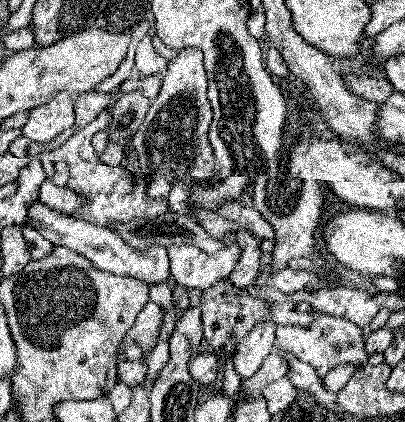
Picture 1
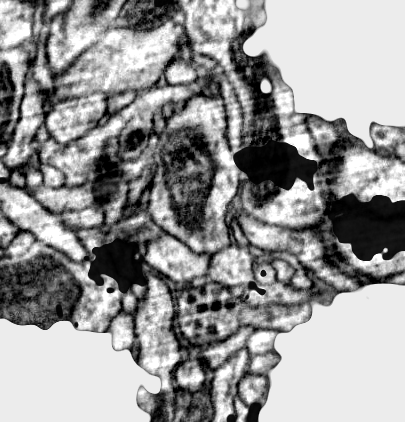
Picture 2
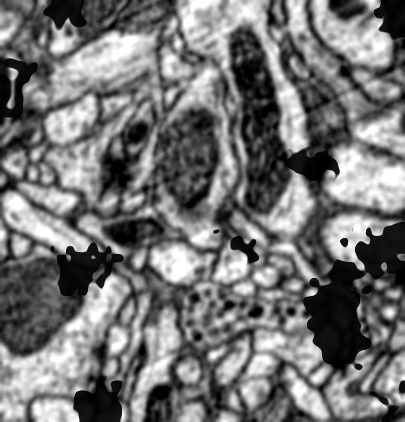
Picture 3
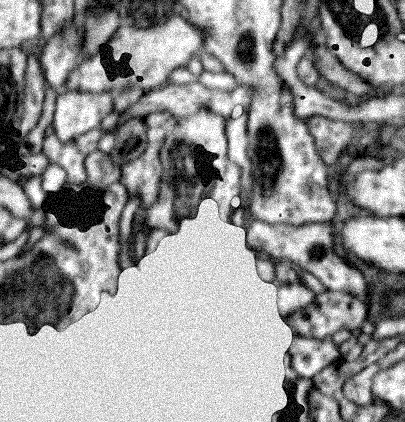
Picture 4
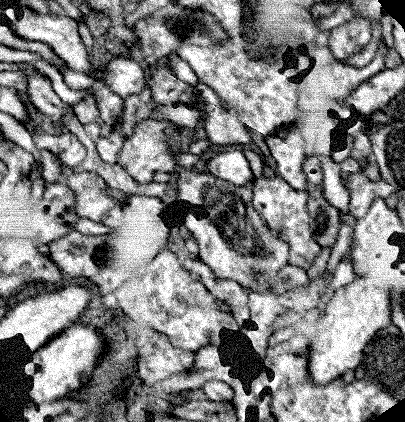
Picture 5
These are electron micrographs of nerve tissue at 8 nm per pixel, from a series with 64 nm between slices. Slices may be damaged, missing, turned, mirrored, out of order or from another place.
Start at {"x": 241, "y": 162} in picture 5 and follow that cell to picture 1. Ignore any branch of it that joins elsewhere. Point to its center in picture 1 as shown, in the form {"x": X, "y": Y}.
{"x": 191, "y": 267}

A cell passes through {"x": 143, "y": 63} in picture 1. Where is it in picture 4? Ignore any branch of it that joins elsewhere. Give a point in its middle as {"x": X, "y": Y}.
{"x": 180, "y": 76}

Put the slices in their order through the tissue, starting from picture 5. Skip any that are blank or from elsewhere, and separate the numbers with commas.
5, 4, 2, 3, 1

